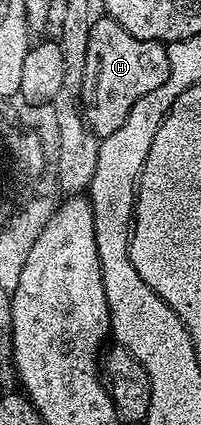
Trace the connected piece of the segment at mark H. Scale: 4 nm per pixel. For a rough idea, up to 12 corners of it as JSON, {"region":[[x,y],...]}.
{"region":[[114,18],[87,40],[83,113],[111,136],[167,80],[166,43]]}

